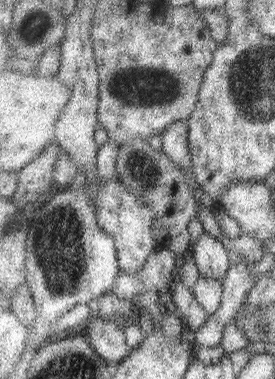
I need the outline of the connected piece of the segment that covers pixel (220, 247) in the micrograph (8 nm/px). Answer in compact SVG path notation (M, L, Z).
M207 233L193 240L191 252L203 279L220 280L227 275L233 260L224 243L224 239L214 238Z

